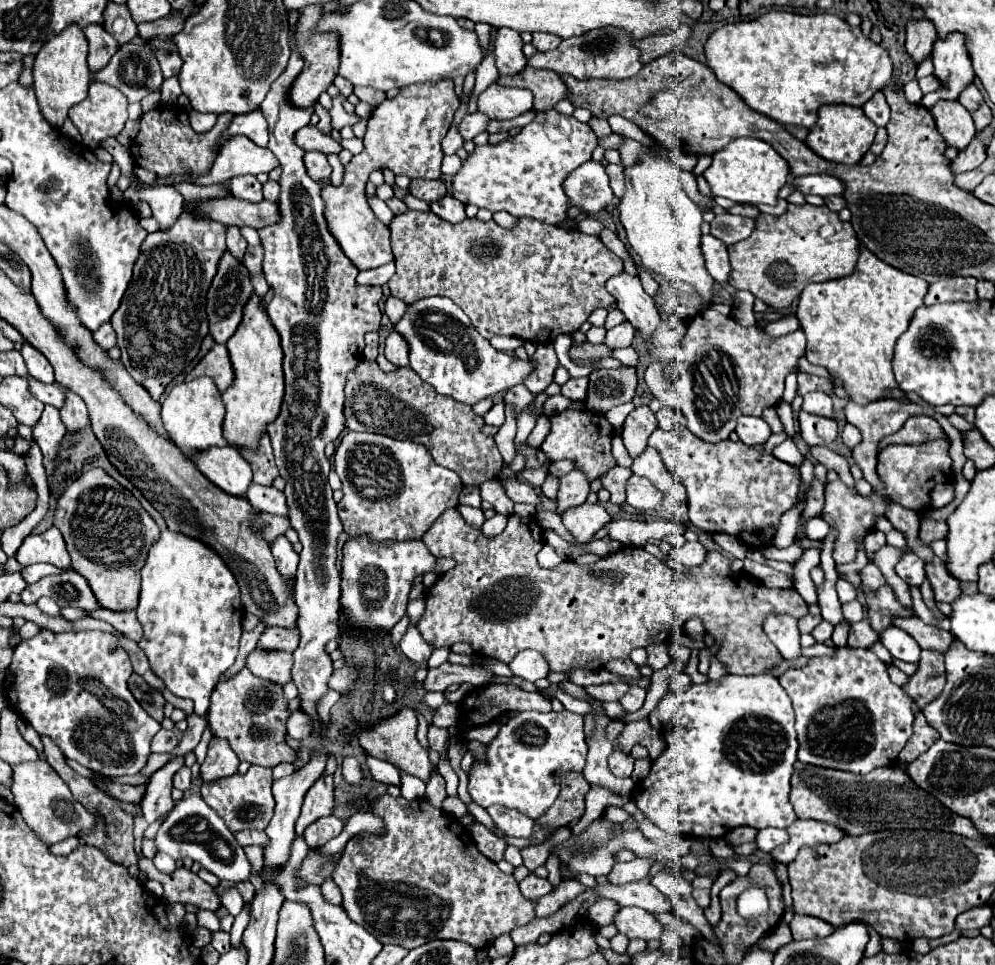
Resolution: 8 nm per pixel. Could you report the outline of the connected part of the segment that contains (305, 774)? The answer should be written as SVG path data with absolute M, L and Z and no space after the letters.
M321 747L315 749L315 757L303 767L303 769L297 769L297 773L289 775L289 777L283 777L279 781L273 781L273 799L275 799L275 809L273 809L273 819L269 821L267 829L265 829L265 835L267 835L267 845L263 847L263 867L265 869L271 869L271 871L277 871L281 869L287 861L289 861L289 855L291 855L291 843L295 839L295 821L297 821L297 813L301 811L301 801L307 793L307 789L321 777L323 769L325 769L325 763L327 763L327 755Z

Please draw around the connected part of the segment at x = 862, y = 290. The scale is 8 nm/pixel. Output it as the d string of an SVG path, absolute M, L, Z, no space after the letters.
M861 247L857 267L851 275L819 285L807 285L799 297L797 317L801 321L801 329L807 335L807 359L815 365L825 367L833 377L841 379L845 393L857 405L869 405L887 395L887 391L897 389L897 381L893 377L893 351L897 339L909 327L915 311L923 305L923 297L927 293L929 283L919 277L901 273L891 265L885 265L865 247Z

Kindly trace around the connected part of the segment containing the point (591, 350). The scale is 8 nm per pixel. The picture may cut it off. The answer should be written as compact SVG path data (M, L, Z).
M583 343L579 347L571 347L569 349L569 357L575 361L595 361L601 357L609 357L611 349L605 349L603 345L591 345L591 343Z

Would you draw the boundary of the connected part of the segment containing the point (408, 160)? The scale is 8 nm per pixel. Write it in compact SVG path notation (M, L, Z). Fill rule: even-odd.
M441 79L441 81L427 81L427 83L413 83L403 87L393 99L385 99L381 105L377 105L367 121L367 131L363 137L365 149L355 155L349 165L345 165L345 177L339 187L327 185L321 191L321 197L325 201L325 219L329 223L329 231L335 235L339 241L343 253L351 259L351 263L357 269L373 269L381 267L385 263L393 261L391 253L391 239L389 239L389 229L383 229L383 223L373 215L367 199L365 199L365 183L369 179L369 173L373 169L383 169L389 167L393 173L407 175L409 179L439 179L441 177L441 161L443 161L443 151L441 151L441 139L447 135L453 115L459 109L459 97L453 91L453 81L451 79Z

